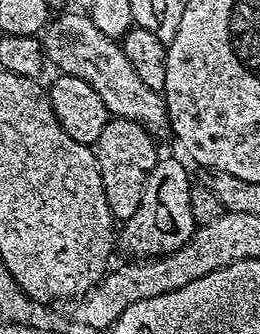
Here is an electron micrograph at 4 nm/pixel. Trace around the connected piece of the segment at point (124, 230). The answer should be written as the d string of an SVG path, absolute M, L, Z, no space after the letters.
M163 156L159 159L144 183L140 207L121 226L121 248L123 245L135 258L149 259L184 247L184 243L188 243L196 228L190 206L191 184L189 171L176 158Z

